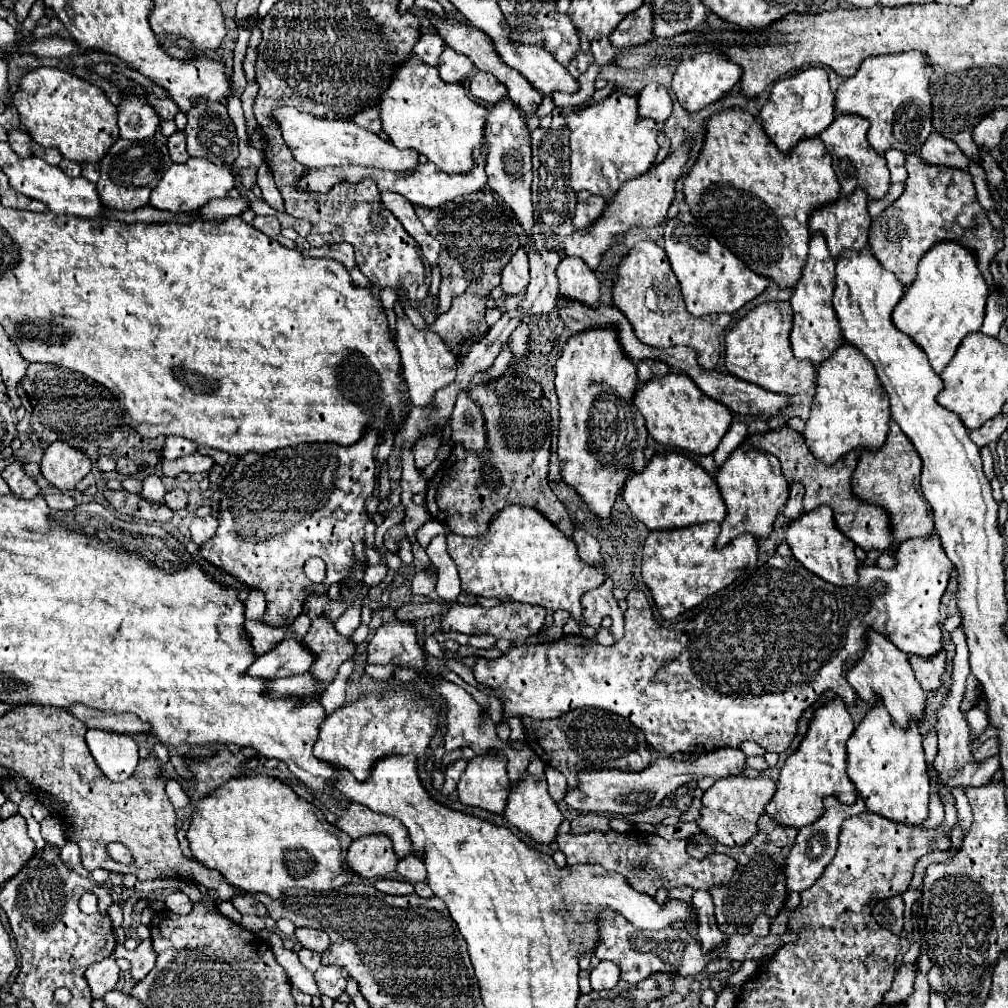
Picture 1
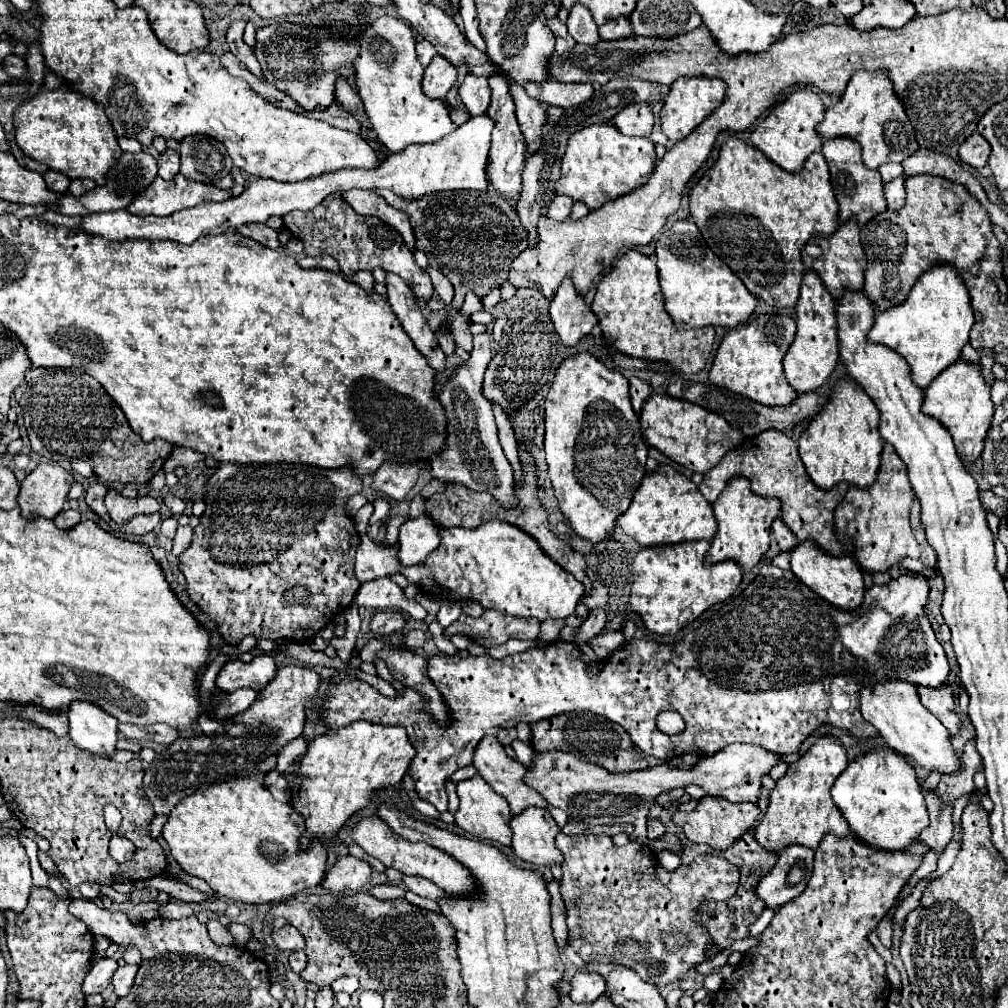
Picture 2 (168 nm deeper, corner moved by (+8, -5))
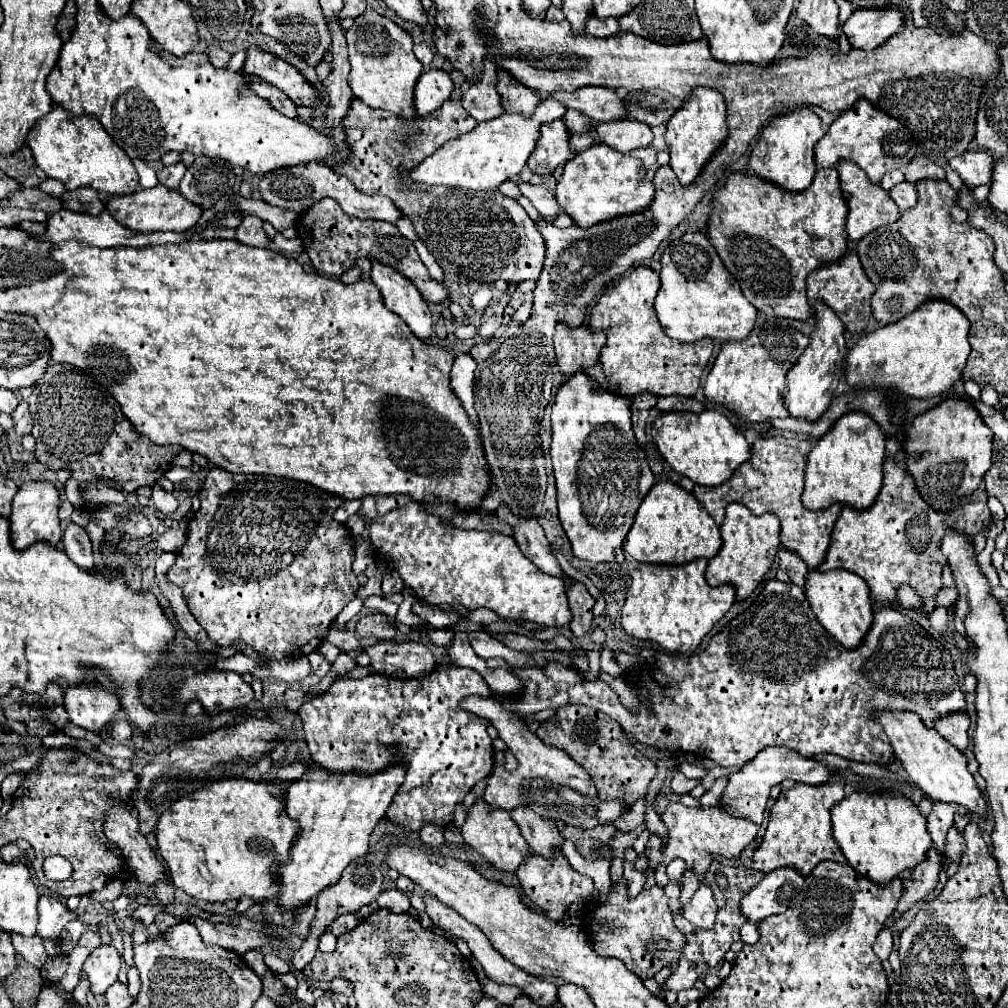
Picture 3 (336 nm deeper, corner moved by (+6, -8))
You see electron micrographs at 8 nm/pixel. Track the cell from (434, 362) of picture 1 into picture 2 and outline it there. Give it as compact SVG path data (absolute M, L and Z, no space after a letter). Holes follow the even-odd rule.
M386 274L386 288L388 288L388 302L392 306L392 312L398 316L402 328L412 338L414 346L426 356L430 366L436 372L446 370L446 354L438 346L438 340L434 332L430 330L416 296L408 282L404 282L398 274Z

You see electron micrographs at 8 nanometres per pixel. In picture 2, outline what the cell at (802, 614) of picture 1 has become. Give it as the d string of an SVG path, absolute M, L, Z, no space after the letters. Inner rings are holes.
M764 564L758 572L758 576L754 578L754 582L748 584L746 590L742 590L738 596L732 596L728 598L726 602L722 604L716 604L712 606L710 610L706 610L698 620L696 624L692 624L680 638L678 644L664 644L664 642L658 642L654 640L652 636L648 634L636 634L632 642L624 644L620 650L616 650L604 664L602 664L602 670L598 676L588 676L586 672L586 664L582 662L582 654L580 654L580 648L574 644L574 642L564 642L564 640L556 640L552 644L546 644L546 646L540 646L540 648L532 648L528 652L520 652L520 654L510 654L502 660L494 660L490 658L488 654L486 656L466 656L466 658L460 658L458 654L456 656L444 656L444 654L436 654L428 660L428 680L438 688L438 692L442 694L444 698L444 704L448 708L448 724L440 724L438 720L434 720L430 714L426 714L424 710L424 698L418 690L414 688L404 688L404 692L396 692L396 698L386 698L384 694L380 694L374 686L370 686L368 682L364 680L358 680L358 678L344 678L332 692L330 696L320 704L320 706L314 706L318 716L324 720L324 724L328 726L328 730L334 730L334 728L342 728L342 726L348 726L350 722L356 722L356 720L366 720L366 722L374 722L374 724L390 724L390 726L404 726L408 730L408 738L410 742L414 744L416 748L416 756L414 760L410 762L410 768L408 768L408 774L412 776L414 780L414 790L418 794L418 798L430 802L436 806L436 810L442 814L448 810L448 798L446 798L446 782L450 780L450 776L464 768L464 766L470 766L472 764L472 758L474 758L474 746L486 736L486 734L492 734L496 736L498 730L502 728L514 728L520 720L524 722L538 722L542 718L550 718L550 716L556 716L556 714L564 714L564 712L572 712L572 710L590 710L594 714L600 714L608 720L614 720L616 724L620 724L622 728L628 730L630 734L630 740L634 742L636 748L640 748L646 756L654 756L654 758L662 758L662 760L670 760L674 756L682 756L686 752L694 752L698 756L710 756L710 754L716 754L718 750L726 748L728 744L732 742L746 742L746 744L758 744L758 746L764 746L768 750L774 750L776 754L780 756L786 756L786 754L794 754L800 750L800 744L806 740L806 736L810 736L812 732L816 732L820 726L824 724L830 724L830 726L836 726L844 732L848 732L850 736L854 738L876 738L878 736L878 730L874 730L872 724L868 724L862 714L860 714L860 702L858 702L858 694L862 690L862 686L872 686L876 682L884 682L884 680L904 680L904 682L910 682L914 686L926 686L926 688L938 688L938 686L946 686L948 684L948 660L946 660L946 652L944 648L940 646L940 642L936 640L934 636L934 630L930 628L930 622L924 614L924 606L926 606L926 600L928 600L928 580L924 576L900 576L896 580L890 580L890 584L886 586L872 586L870 590L866 590L864 594L864 602L860 608L856 608L854 612L844 612L844 610L838 610L834 608L832 604L828 604L826 600L818 598L810 588L802 586L802 582L794 576L792 570L780 570L772 564ZM662 710L676 710L678 714L684 716L686 720L686 730L676 734L676 736L668 736L668 734L662 734L658 728L656 728L656 714L662 712Z

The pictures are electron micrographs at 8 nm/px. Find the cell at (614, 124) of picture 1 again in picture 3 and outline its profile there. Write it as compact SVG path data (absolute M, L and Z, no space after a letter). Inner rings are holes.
M594 143L586 151L576 153L574 159L564 165L562 177L556 185L556 197L564 213L568 213L576 225L586 229L620 215L642 213L654 197L652 177L656 169L656 151L650 147L638 149L632 155L610 149L606 143Z

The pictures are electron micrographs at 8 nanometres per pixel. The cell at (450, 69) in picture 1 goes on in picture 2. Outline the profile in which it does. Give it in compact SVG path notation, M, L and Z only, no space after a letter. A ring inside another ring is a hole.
M436 56L428 68L424 70L424 78L422 78L422 90L428 98L434 100L444 100L446 92L454 86L458 78L456 68L442 56Z

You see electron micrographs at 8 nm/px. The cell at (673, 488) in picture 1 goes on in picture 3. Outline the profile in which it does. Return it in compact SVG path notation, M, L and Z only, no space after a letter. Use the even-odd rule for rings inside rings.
M658 481L648 491L634 517L634 525L624 539L624 551L636 561L666 565L682 565L698 557L712 559L720 545L722 537L714 519L690 491L672 481Z

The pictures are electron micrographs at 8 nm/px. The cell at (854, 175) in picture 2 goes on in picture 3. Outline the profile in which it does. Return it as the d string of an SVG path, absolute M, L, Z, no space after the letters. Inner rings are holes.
M838 161L836 171L840 175L840 189L842 189L844 201L848 205L846 231L848 231L850 241L856 243L864 235L868 235L870 231L874 231L874 229L878 229L882 225L890 225L890 223L894 223L898 219L898 205L892 201L888 191L884 191L880 185L874 185L872 181L868 181L868 177L866 177L866 173L862 169L852 165L850 161Z

